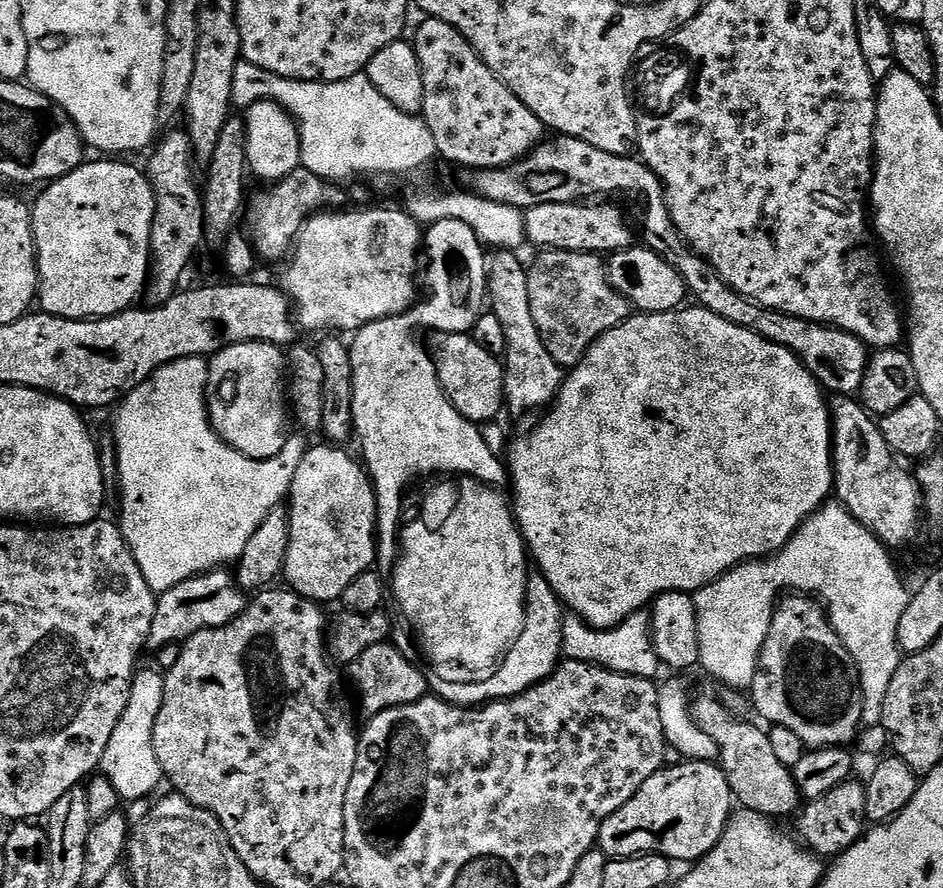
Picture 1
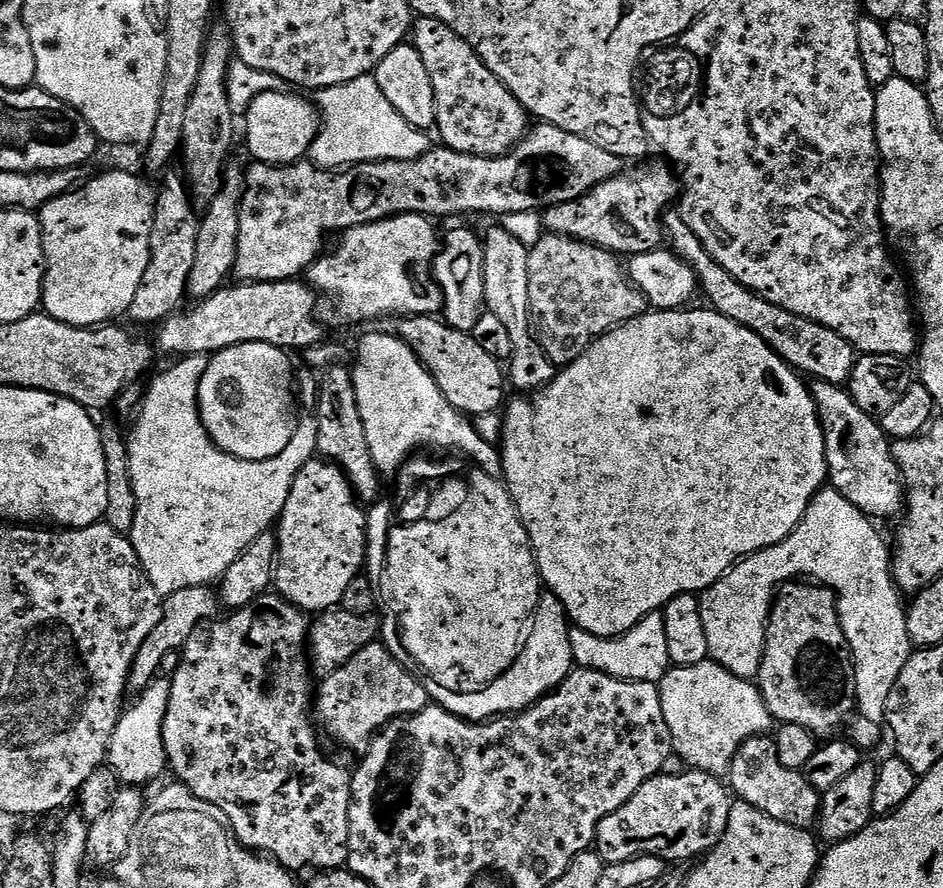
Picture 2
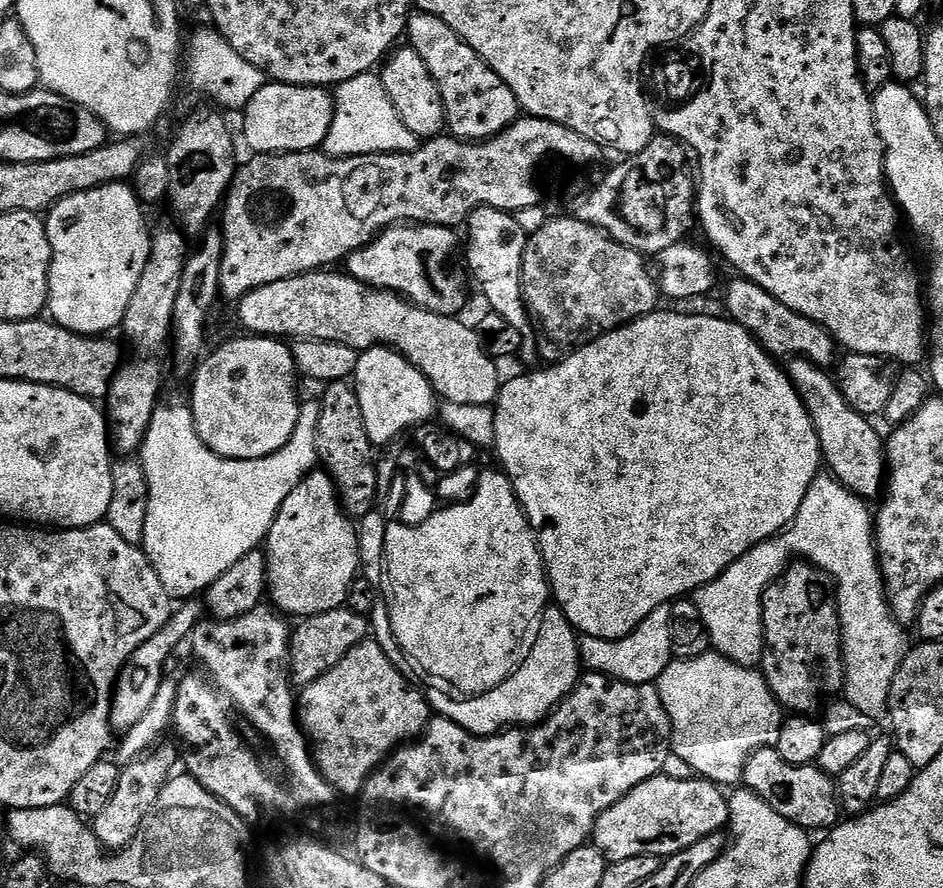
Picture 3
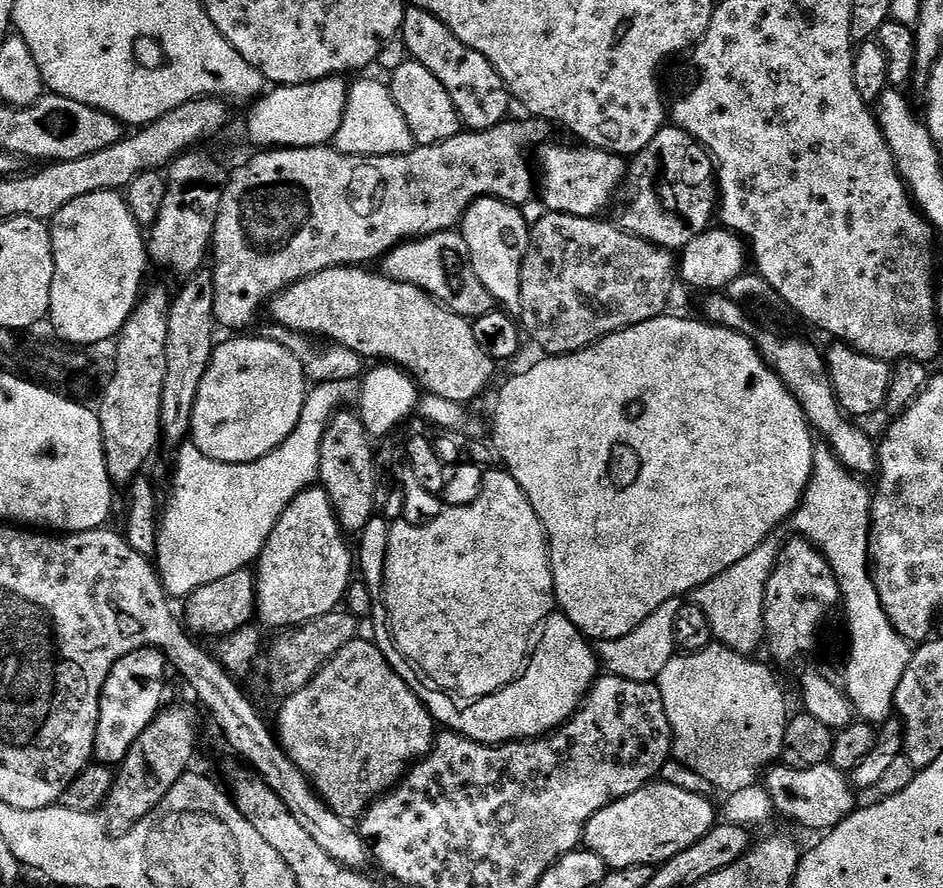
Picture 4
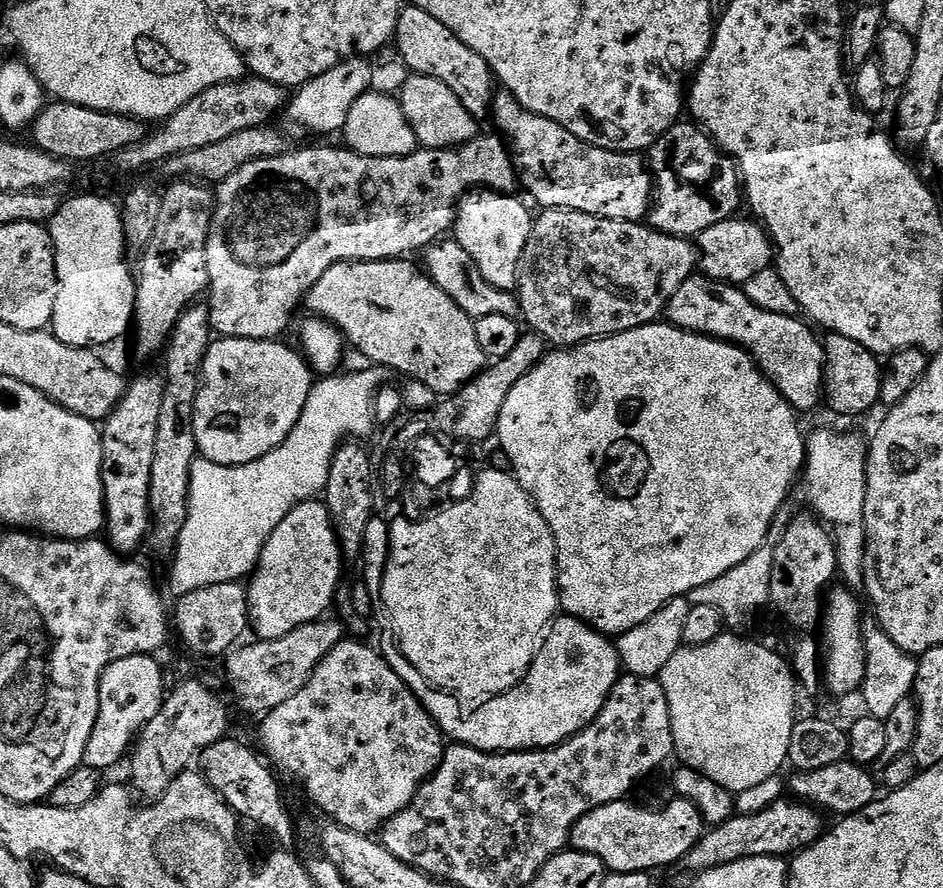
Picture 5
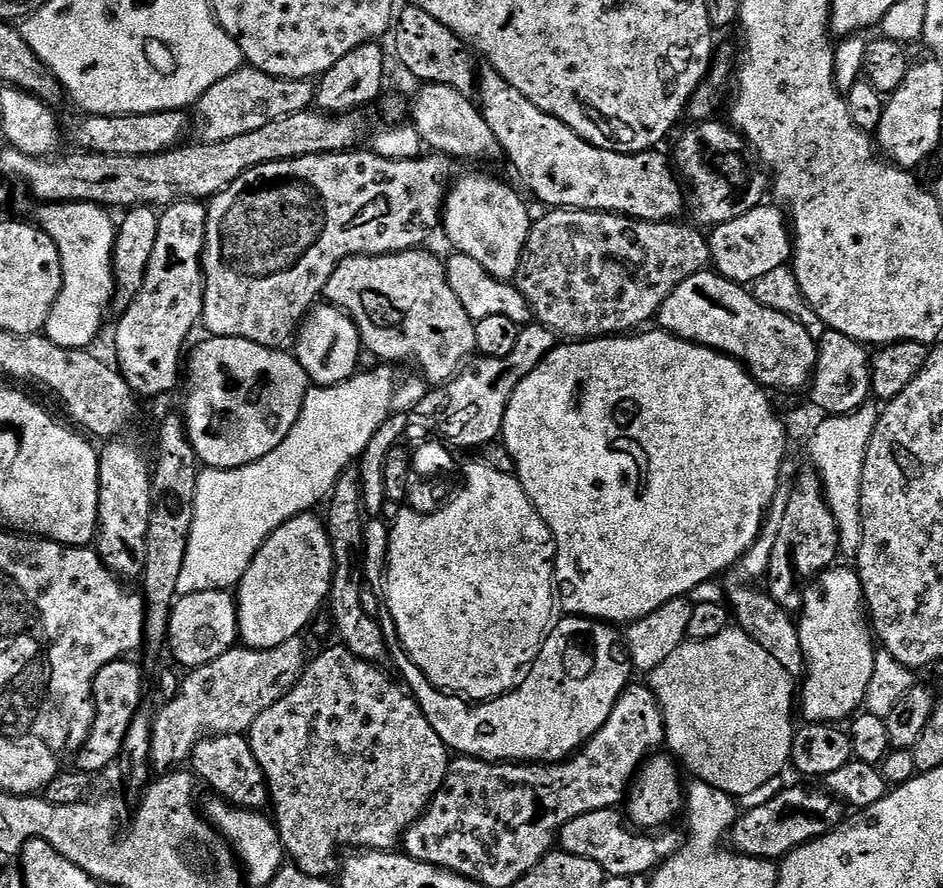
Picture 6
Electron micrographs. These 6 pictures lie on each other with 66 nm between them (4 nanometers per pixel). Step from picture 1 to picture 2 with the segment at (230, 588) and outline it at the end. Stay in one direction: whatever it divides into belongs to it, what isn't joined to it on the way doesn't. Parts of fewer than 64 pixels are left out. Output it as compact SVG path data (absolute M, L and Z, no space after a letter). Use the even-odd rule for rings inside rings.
M211 587L187 588L175 592L173 596L164 600L164 619L154 626L150 638L142 642L142 650L138 650L136 660L132 663L132 669L128 675L128 687L133 693L139 694L145 692L152 681L161 675L160 663L166 654L171 652L180 652L184 643L194 634L194 630L205 620L213 619L217 615L216 611L221 611L222 604L218 599L217 593Z

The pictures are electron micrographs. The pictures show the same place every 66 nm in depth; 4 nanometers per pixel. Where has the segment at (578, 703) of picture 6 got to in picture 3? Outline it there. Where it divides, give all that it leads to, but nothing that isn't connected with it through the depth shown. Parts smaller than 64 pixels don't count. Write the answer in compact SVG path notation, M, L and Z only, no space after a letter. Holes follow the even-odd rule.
M377 606L374 609L370 617L370 626L376 643L382 646L383 652L408 681L415 681L421 689L433 688L437 692L430 698L433 713L439 714L443 719L452 720L475 736L495 736L497 732L505 731L506 725L535 726L547 720L555 712L556 707L567 699L580 683L582 661L578 633L558 606L545 608L538 640L534 642L534 648L530 650L524 665L510 678L500 679L494 686L474 692L464 690L454 680L438 676L430 670L426 674L422 662L406 662L402 652L398 650L397 643L394 642L387 608ZM414 666L422 666L422 668L414 670ZM479 704L484 704L484 708L477 709ZM500 720L505 720L506 723L503 724Z

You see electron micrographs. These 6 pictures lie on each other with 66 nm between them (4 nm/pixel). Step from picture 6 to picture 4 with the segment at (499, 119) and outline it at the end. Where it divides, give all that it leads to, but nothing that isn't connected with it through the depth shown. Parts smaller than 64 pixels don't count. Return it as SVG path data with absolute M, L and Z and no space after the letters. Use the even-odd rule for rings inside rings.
M549 143L539 149L540 172L538 168L538 196L544 201L549 212L561 212L571 216L599 217L600 212L608 204L608 199L619 190L625 187L630 176L630 168L625 157L617 156L615 152L604 152L600 148L591 146L576 146L580 148L559 148L558 145Z

